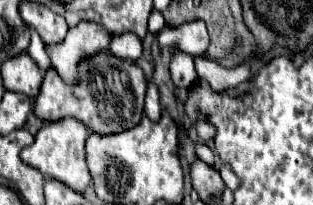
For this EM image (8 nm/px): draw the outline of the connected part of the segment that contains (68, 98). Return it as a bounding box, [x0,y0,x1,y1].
[33,52,147,136]

